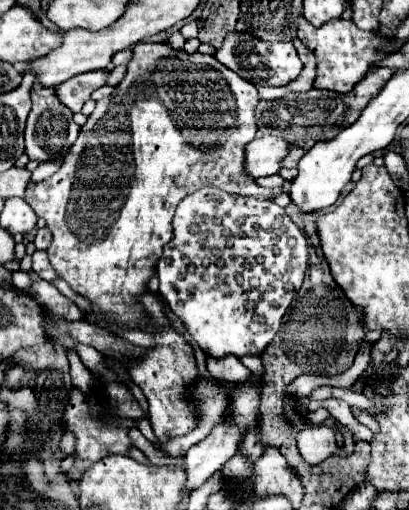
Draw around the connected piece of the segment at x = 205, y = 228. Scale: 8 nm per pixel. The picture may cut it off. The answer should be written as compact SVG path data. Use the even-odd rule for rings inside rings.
M205 186L193 194L189 194L187 198L183 198L177 206L177 212L175 212L175 218L173 218L173 240L165 246L163 250L163 256L157 264L157 276L159 276L159 292L161 296L167 300L169 308L185 322L187 326L187 332L193 336L193 340L199 344L201 350L209 352L211 356L219 358L219 356L227 356L227 354L233 354L237 358L245 356L245 354L253 354L253 356L259 356L267 344L273 340L273 336L277 334L279 326L281 326L281 318L285 314L285 310L289 308L291 300L295 298L295 294L299 292L301 284L303 284L303 274L307 270L307 258L309 258L309 252L307 252L307 240L303 236L303 232L293 224L293 220L285 214L283 208L279 208L275 202L267 202L267 200L257 200L257 198L251 198L251 196L237 196L237 194L227 194L219 188L211 188L211 186Z

